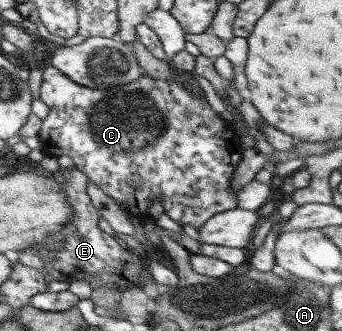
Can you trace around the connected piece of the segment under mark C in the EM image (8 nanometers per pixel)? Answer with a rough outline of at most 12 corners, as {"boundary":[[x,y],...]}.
{"boundary":[[43,65],[43,153],[199,231],[246,149],[203,91]]}

